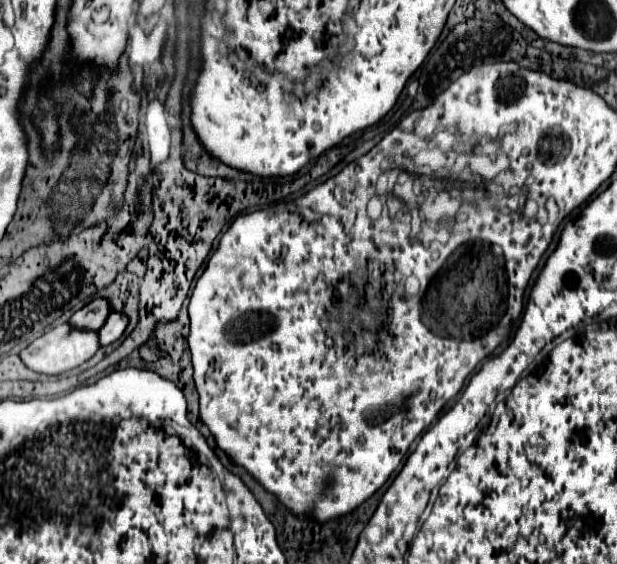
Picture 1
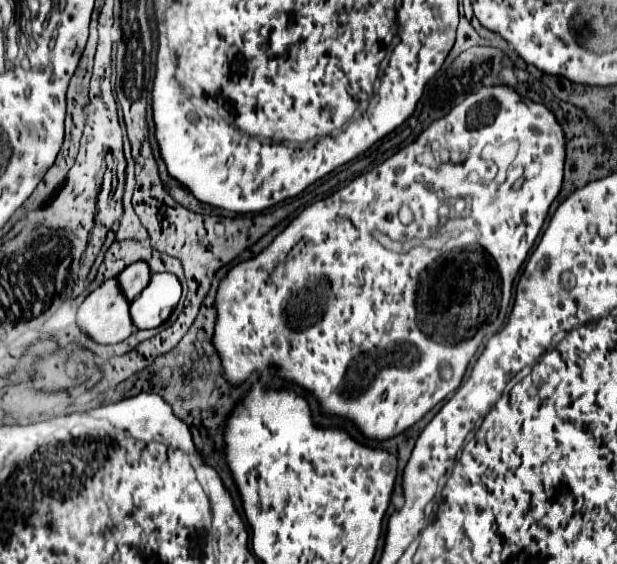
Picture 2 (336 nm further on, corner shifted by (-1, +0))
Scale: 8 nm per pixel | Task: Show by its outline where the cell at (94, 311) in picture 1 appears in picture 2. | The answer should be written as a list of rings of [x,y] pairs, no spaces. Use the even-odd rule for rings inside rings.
[[[144,261],[128,265],[128,269],[124,269],[124,273],[118,275],[120,291],[126,297],[126,301],[132,301],[148,285],[148,281],[150,281],[150,269],[148,265],[144,265]]]

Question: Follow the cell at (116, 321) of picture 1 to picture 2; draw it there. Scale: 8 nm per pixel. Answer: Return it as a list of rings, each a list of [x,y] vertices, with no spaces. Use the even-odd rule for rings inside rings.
[[[170,273],[152,275],[148,287],[130,303],[130,317],[136,329],[160,327],[182,295],[180,281]]]

